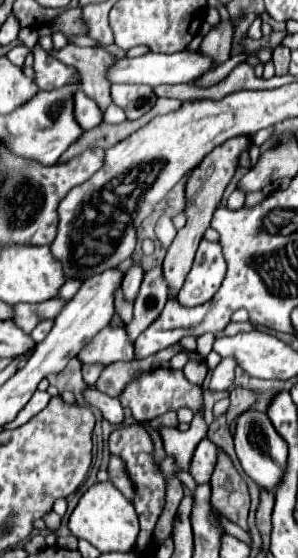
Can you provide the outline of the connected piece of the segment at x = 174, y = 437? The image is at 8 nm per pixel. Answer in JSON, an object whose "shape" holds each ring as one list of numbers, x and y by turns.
{"shape":[[196,415,194,421,190,423,190,429,188,431,178,431,178,429,172,429,172,427,160,427,158,433,164,441,164,451,174,455,178,465,188,471,188,465,190,465,190,457,192,457,192,449,196,443,200,443,200,439,206,437,206,429,208,425,204,423,204,417]]}

